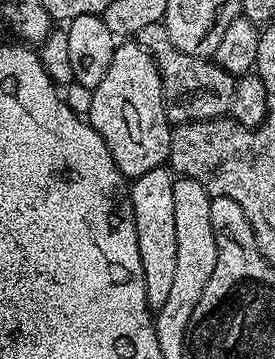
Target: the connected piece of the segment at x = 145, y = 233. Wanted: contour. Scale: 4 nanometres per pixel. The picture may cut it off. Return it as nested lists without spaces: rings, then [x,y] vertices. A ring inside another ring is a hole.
[[[167,166],[150,169],[150,173],[142,173],[142,177],[131,180],[128,191],[128,202],[132,204],[134,225],[138,237],[138,257],[142,257],[142,277],[146,281],[146,301],[153,312],[162,309],[162,305],[170,294],[170,288],[176,276],[178,258],[178,241],[174,230],[174,185],[176,179]]]

